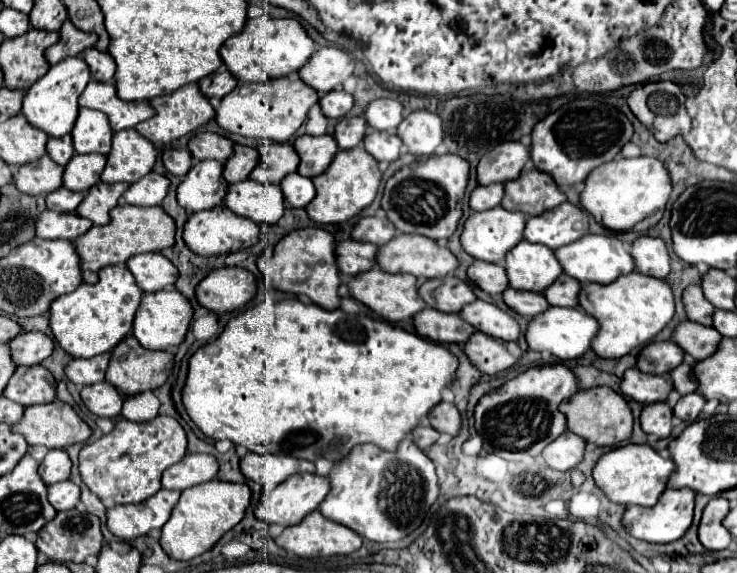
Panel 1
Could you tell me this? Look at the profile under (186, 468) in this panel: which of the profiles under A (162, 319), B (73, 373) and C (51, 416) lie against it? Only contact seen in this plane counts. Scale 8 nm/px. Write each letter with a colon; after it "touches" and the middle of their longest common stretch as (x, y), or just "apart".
A: apart
B: apart
C: apart

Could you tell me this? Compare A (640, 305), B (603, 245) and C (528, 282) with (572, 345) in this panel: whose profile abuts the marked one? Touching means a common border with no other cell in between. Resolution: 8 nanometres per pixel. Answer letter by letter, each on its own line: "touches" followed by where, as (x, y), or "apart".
A: touches (596, 320)
B: apart
C: apart

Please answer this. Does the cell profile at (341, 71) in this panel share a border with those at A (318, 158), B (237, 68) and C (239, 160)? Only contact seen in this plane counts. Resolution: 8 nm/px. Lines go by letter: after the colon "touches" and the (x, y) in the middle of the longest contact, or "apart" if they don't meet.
A: apart
B: touches (308, 61)
C: apart

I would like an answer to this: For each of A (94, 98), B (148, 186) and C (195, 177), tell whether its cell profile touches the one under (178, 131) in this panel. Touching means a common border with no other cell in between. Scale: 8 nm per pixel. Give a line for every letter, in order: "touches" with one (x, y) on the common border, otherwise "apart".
A: touches (151, 116)
B: apart
C: apart

